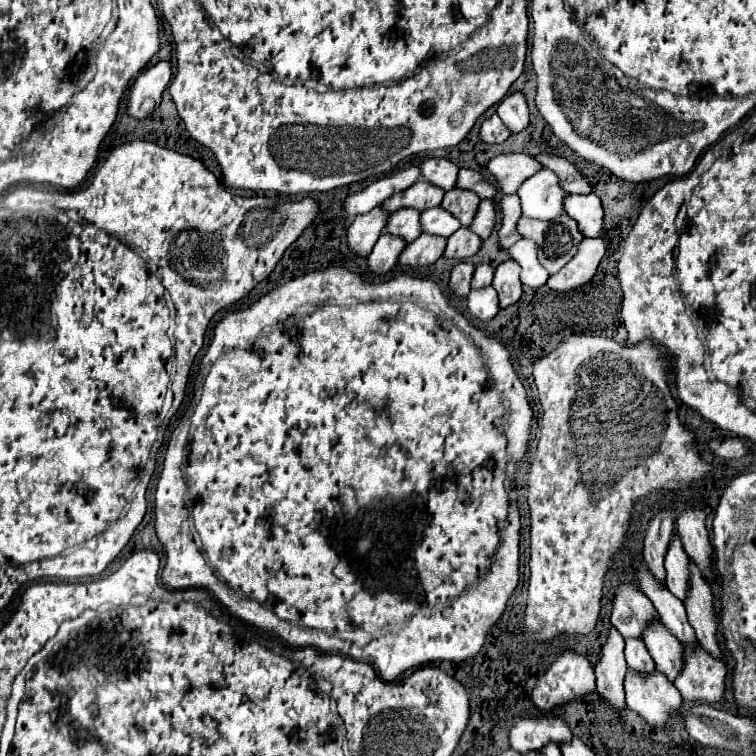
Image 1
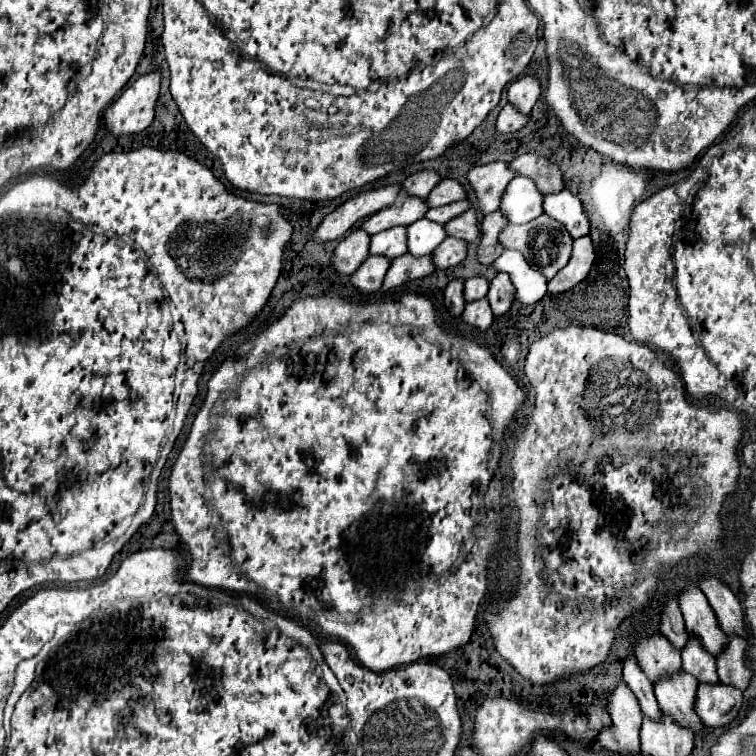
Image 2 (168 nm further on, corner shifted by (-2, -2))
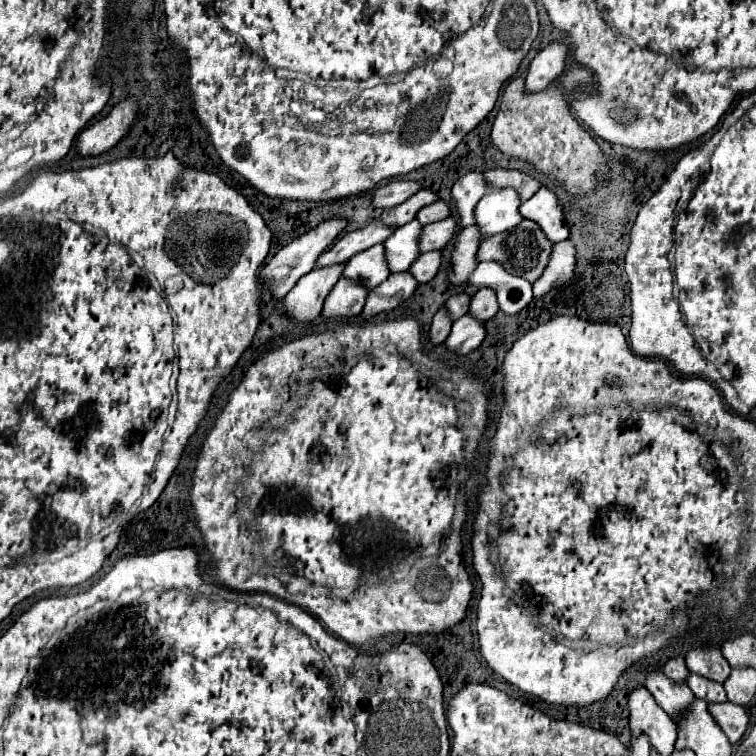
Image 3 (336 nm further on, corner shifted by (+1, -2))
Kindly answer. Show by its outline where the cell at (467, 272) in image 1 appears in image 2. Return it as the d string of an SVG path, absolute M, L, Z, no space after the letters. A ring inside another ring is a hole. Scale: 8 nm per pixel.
M451 280L449 286L445 288L445 296L443 296L443 304L447 308L447 312L451 316L461 316L463 308L465 308L465 300L463 300L463 280Z

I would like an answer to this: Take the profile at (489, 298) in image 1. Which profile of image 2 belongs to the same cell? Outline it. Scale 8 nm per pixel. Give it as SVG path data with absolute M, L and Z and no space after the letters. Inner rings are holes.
M481 298L477 302L469 302L461 314L463 322L479 328L479 330L487 330L493 322L493 312L491 306L487 302L487 298Z

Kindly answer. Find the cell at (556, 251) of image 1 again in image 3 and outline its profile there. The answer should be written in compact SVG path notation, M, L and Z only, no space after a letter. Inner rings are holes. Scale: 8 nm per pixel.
M522 220L512 230L484 238L480 244L480 250L478 250L478 260L496 260L496 262L508 266L508 270L512 270L512 274L520 274L528 282L536 282L550 262L552 246L554 244L546 238L542 228L534 220Z

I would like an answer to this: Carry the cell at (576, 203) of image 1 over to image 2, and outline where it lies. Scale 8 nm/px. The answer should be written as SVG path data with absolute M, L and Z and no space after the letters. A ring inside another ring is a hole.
M569 190L547 194L543 200L543 210L547 212L547 216L561 222L571 238L581 238L589 234L589 220L581 206L581 200Z

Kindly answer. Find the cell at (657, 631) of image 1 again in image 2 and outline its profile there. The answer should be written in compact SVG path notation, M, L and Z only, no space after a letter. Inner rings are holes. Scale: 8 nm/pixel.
M675 674L655 684L655 696L661 710L679 722L679 726L687 726L693 734L703 732L703 722L695 714L695 686L697 678L691 674Z

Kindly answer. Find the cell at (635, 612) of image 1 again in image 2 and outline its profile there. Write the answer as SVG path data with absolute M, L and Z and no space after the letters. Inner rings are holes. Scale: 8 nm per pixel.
M651 636L647 640L641 640L635 646L635 656L653 684L659 682L663 674L681 672L681 654L663 636Z

